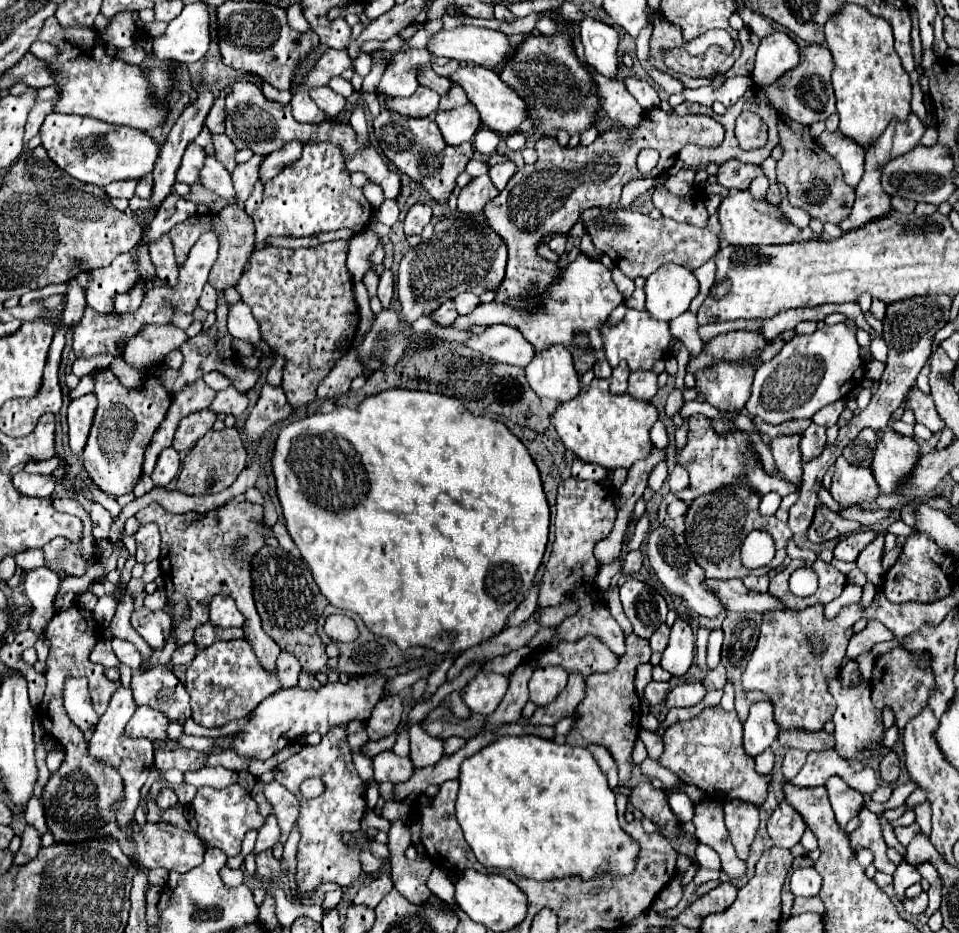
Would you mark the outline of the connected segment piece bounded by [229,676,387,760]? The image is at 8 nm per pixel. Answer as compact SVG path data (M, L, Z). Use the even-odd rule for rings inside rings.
M361 676L349 678L349 682L327 682L319 690L301 690L281 688L267 700L263 700L251 714L251 720L233 734L229 744L243 758L259 758L267 760L287 744L299 740L303 734L319 732L325 734L329 728L337 724L347 724L351 720L369 720L375 704L387 696L385 692L387 678L385 676Z

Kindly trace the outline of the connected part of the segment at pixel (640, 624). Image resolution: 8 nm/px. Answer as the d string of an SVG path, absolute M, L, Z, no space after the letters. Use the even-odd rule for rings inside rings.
M635 578L625 580L621 586L621 604L633 626L633 634L645 640L649 640L653 632L665 622L669 610L665 598L655 588Z

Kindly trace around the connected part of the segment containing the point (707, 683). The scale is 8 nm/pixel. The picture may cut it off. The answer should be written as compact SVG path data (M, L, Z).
M719 664L717 668L713 668L713 670L709 670L707 672L707 676L703 678L703 686L707 688L707 690L721 690L723 686L725 686L725 682L727 682L727 678L725 678L725 668Z

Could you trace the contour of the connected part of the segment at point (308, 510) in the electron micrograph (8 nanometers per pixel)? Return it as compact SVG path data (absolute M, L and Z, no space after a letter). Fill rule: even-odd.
M387 390L383 394L367 396L355 410L337 406L329 414L313 414L295 420L279 430L271 466L277 498L283 508L285 528L297 544L303 560L309 564L321 594L333 606L359 614L371 632L377 636L387 636L401 650L409 646L427 646L439 654L445 654L477 646L481 640L501 632L507 616L529 594L549 534L549 506L543 494L539 470L521 440L515 438L503 422L473 416L455 398L419 390Z

